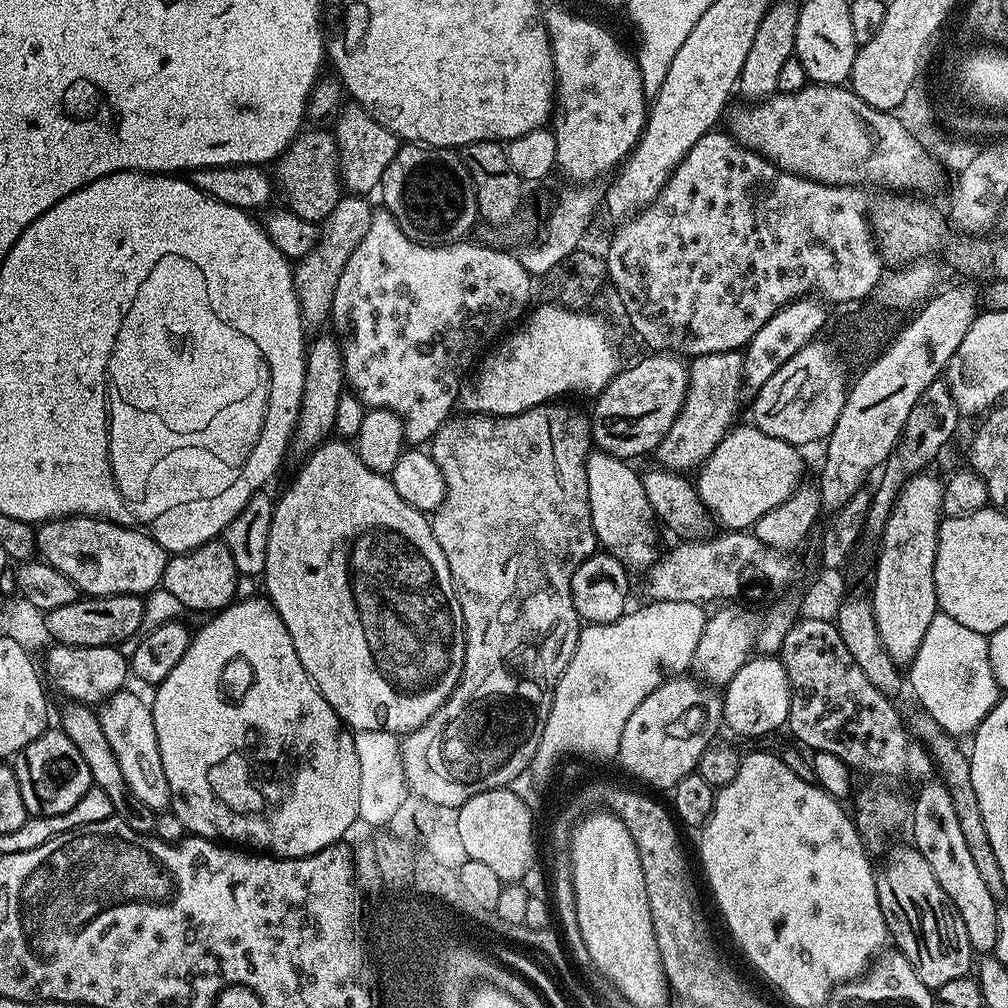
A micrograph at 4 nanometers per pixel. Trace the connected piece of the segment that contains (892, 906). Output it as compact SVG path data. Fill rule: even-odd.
M917 850L900 852L876 879L879 906L882 908L884 921L887 924L889 937L897 944L897 951L910 962L918 978L922 979L927 988L933 990L941 988L946 982L969 975L970 966L974 964L974 953L966 933L966 926L962 923L957 908L950 902L930 865Z

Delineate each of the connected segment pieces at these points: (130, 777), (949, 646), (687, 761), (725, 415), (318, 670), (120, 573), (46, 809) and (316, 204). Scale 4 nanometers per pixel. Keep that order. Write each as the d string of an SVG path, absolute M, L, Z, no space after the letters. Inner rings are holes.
M128 691L115 692L99 705L102 734L106 734L106 742L110 742L110 750L114 750L118 766L122 766L122 775L126 782L130 782L130 790L134 790L134 794L138 794L146 806L153 810L164 810L171 805L172 795L170 782L166 782L166 770L162 770L162 754L158 750L158 734L154 734L152 709Z
M941 612L930 622L908 671L909 689L916 700L947 733L957 738L975 732L1002 695L991 673L987 635L967 629Z
M681 674L665 679L649 696L642 698L638 710L630 714L626 730L622 730L618 763L634 779L652 788L675 789L683 776L691 776L699 769L702 754L710 743L708 716L721 715L721 697L707 696L705 685L690 677Z
M743 351L715 352L691 357L689 365L688 394L684 399L674 426L662 438L656 448L655 459L665 468L683 473L684 468L695 469L722 442L722 438L737 423L736 415L740 412L740 392L744 387Z
M329 438L318 445L313 452L307 453L300 473L292 480L292 485L275 501L274 518L270 522L270 538L266 542L266 566L262 583L267 599L272 601L282 622L286 622L286 630L294 642L294 650L298 650L298 662L306 670L314 686L330 702L330 706L340 715L349 729L360 731L388 731L395 734L413 732L422 726L448 701L456 683L464 673L464 619L462 606L456 597L454 582L450 574L450 566L446 562L446 554L442 554L442 546L438 546L438 538L434 538L429 517L414 506L402 502L398 490L394 490L391 479L385 473L370 470L366 462L362 462L355 447L347 439Z
M57 516L54 520L45 520L36 528L36 550L39 559L44 563L54 566L54 570L58 570L62 574L66 574L66 578L70 578L70 582L74 582L77 589L85 597L91 598L93 596L140 596L148 592L152 587L159 585L164 578L164 571L168 565L170 556L164 551L164 545L159 539L156 540L152 536L147 536L144 532L139 532L136 526L125 526L123 524L112 524L109 520L103 519L99 516Z
M63 730L52 731L44 731L14 757L18 786L29 817L66 814L66 810L78 806L81 798L94 787L90 766L86 766L86 758L78 754L78 746L70 742Z
M301 131L291 147L284 152L278 161L280 167L280 180L278 182L284 186L285 192L288 194L287 207L292 212L301 216L306 220L315 222L327 221L329 214L338 206L338 202L342 199L342 171L340 160L340 147L336 145L335 135L331 131L328 132L308 132Z

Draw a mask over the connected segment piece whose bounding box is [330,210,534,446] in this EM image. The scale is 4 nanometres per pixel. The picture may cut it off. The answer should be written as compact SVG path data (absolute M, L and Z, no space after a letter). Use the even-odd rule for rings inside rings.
M387 210L373 211L370 230L366 230L366 238L362 238L362 242L358 242L354 254L350 254L350 258L342 270L342 278L338 278L338 286L334 290L334 306L332 307L330 324L336 327L334 332L340 342L340 349L344 358L344 375L347 383L359 394L359 398L363 401L365 407L389 408L392 412L397 412L402 416L405 439L414 446L423 445L422 442L427 443L435 436L437 430L443 424L448 423L453 415L452 407L455 406L456 408L460 399L462 381L465 379L464 371L469 367L468 372L473 367L477 357L512 324L510 323L511 320L514 320L513 322L519 321L530 308L528 299L532 296L532 283L534 283L534 280L523 268L519 258L511 251L509 253L503 252L500 248L487 248L484 244L472 243L461 242L459 244L441 244L439 246L419 244L410 238L406 238L406 234L400 229L398 222Z

